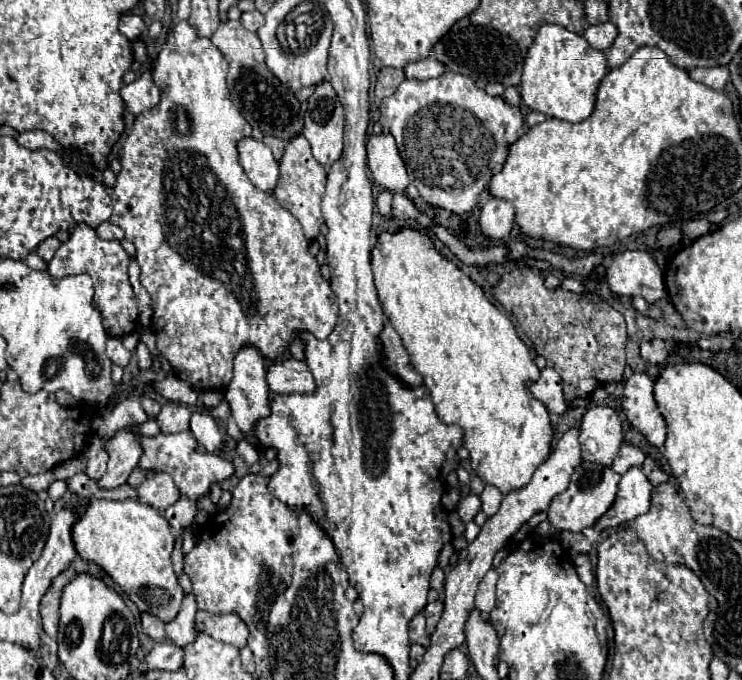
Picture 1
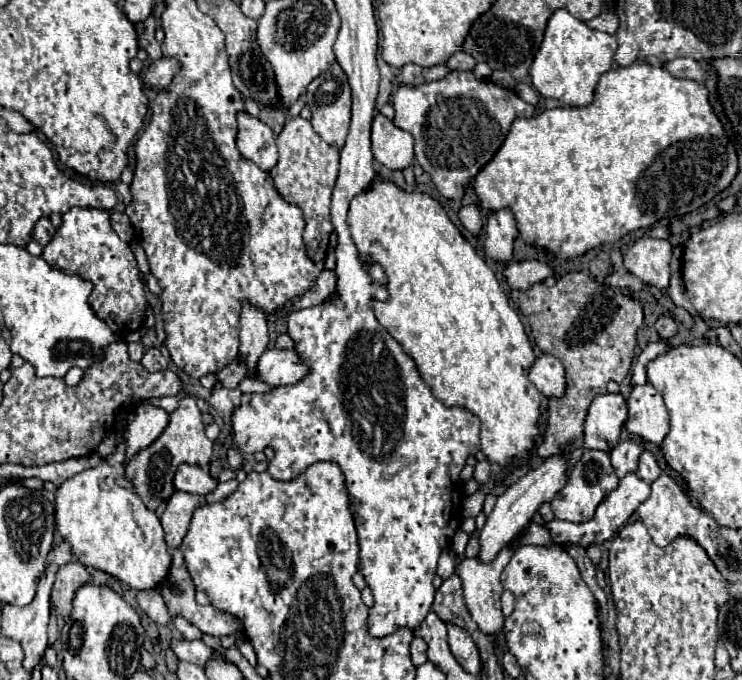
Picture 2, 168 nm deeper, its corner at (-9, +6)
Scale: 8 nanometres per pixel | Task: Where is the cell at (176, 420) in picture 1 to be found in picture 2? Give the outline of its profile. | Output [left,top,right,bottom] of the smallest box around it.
[124,397,214,511]

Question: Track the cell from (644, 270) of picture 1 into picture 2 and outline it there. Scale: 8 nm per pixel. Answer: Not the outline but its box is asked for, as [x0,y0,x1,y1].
[624,237,672,289]

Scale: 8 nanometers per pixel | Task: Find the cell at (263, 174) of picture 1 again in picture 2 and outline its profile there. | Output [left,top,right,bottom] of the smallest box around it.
[236,111,278,171]

